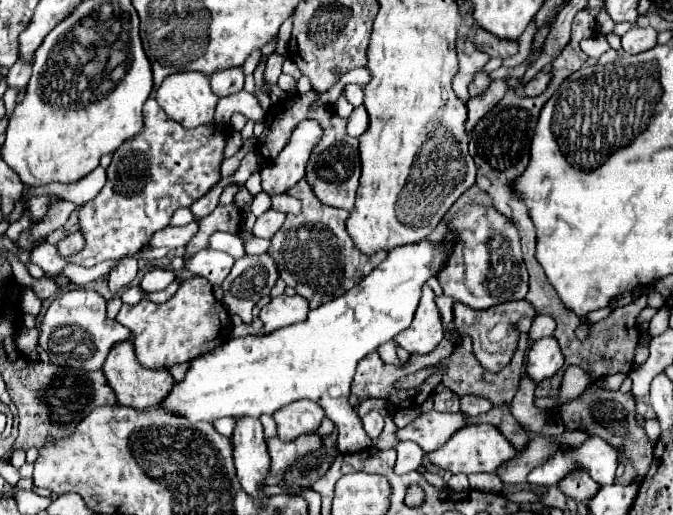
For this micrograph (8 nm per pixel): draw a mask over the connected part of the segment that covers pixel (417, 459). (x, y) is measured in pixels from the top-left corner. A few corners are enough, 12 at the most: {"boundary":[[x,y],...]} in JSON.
{"boundary":[[400,442],[396,474],[422,466],[424,452],[418,444]]}

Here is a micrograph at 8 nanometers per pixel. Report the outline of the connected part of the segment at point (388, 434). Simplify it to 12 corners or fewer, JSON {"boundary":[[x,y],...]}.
{"boundary":[[386,414],[386,426],[376,438],[378,448],[394,448],[398,438],[394,436],[396,424]]}

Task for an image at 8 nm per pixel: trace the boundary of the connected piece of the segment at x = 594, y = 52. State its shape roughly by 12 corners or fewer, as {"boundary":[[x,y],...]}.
{"boundary":[[602,34],[584,40],[582,50],[590,58],[600,58],[610,50]]}

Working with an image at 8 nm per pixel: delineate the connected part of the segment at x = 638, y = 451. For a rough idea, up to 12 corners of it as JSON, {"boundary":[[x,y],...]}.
{"boundary":[[590,384],[560,412],[566,430],[596,434],[632,462],[652,464],[632,394]]}

